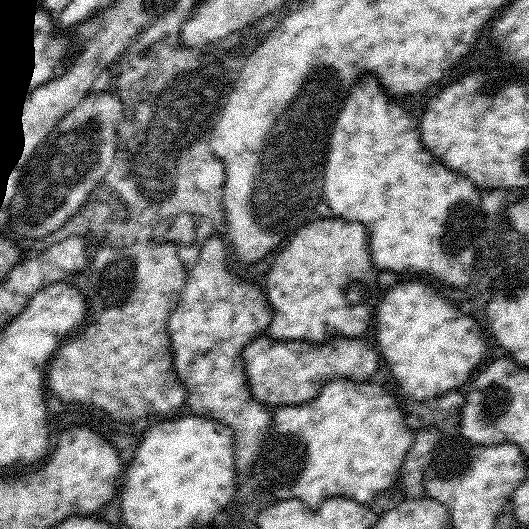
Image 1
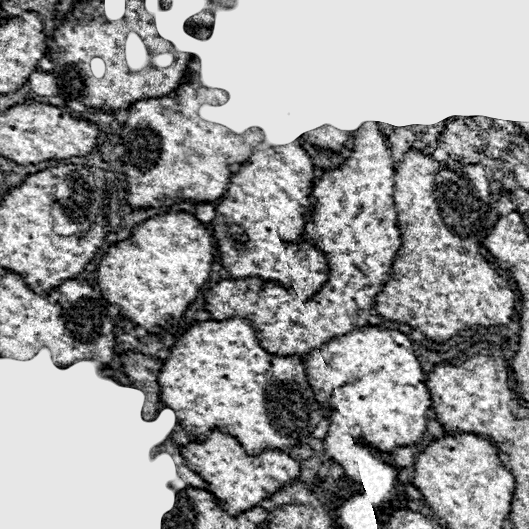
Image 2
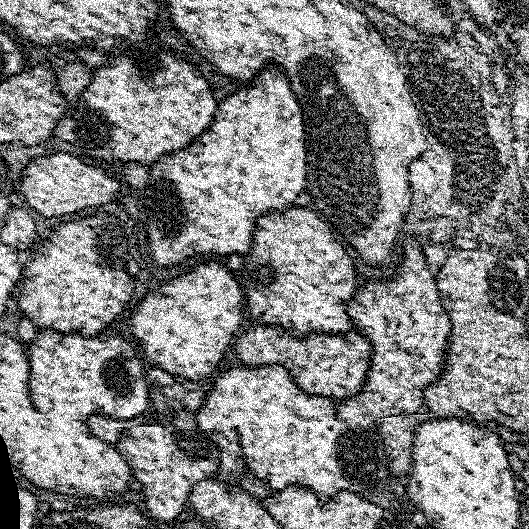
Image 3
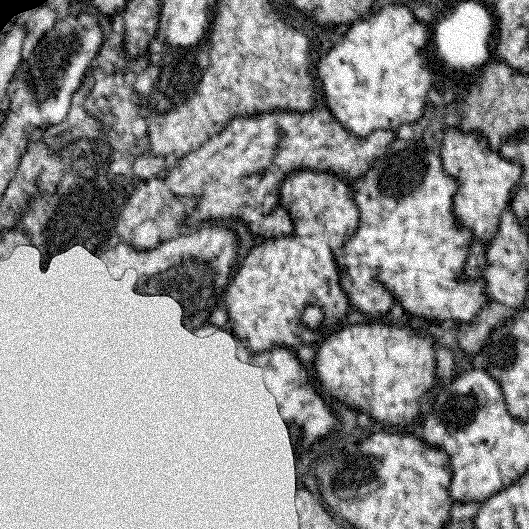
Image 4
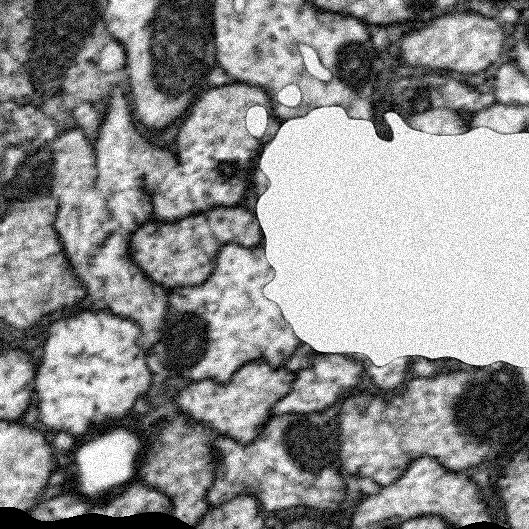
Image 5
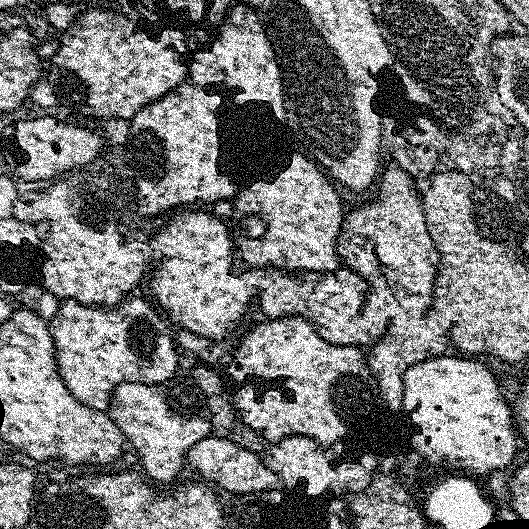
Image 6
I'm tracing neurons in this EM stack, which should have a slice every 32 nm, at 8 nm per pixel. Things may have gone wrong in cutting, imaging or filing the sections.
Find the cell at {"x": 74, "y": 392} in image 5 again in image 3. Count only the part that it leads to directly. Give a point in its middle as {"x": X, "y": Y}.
{"x": 459, "y": 478}

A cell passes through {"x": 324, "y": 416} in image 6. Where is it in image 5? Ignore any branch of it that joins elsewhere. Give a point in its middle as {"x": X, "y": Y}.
{"x": 254, "y": 304}

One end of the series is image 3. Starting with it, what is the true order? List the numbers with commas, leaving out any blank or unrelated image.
3, 1, 6, 4, 5, 2

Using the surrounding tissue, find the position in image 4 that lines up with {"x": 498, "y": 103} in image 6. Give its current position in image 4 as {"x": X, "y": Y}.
{"x": 71, "y": 116}

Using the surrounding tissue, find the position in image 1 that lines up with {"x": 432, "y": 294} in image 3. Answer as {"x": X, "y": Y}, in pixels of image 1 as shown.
{"x": 186, "y": 295}

